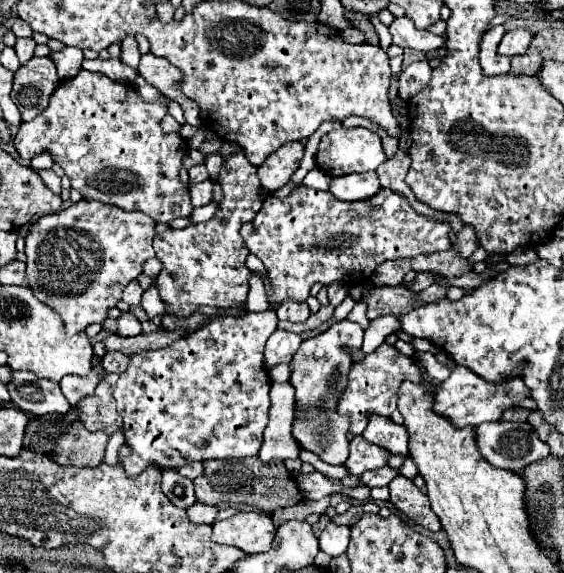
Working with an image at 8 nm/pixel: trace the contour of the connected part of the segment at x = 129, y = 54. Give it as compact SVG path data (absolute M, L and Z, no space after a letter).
M125 37L125 41L121 43L121 63L131 67L131 69L137 69L139 57L141 57L141 53L137 49L135 37Z

